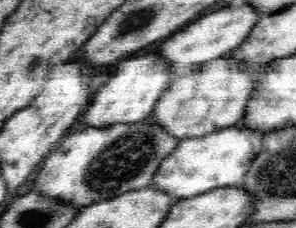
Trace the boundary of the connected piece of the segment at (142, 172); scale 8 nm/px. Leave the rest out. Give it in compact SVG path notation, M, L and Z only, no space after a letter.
M152 119L110 127L86 125L81 132L67 136L43 161L35 173L35 190L79 209L148 187L153 183L159 164L179 146L180 141Z

